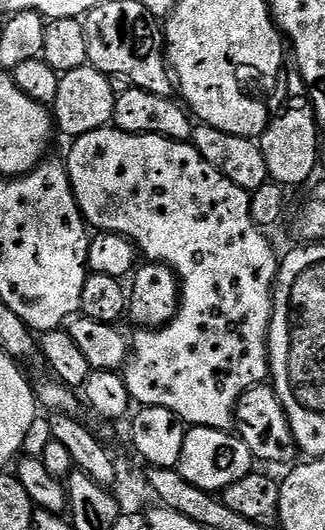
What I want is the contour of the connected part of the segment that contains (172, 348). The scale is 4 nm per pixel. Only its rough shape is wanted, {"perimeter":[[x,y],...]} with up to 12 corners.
{"perimeter":[[190,142],[64,156],[83,220],[180,281],[131,401],[233,429],[267,383],[279,253]]}

